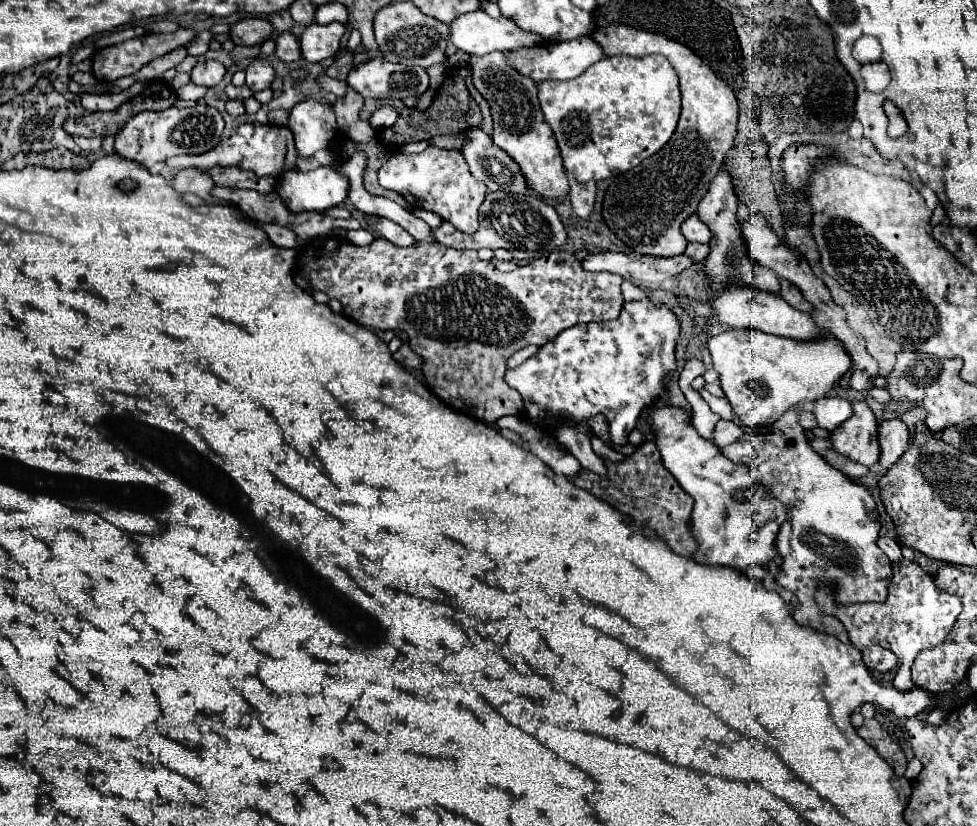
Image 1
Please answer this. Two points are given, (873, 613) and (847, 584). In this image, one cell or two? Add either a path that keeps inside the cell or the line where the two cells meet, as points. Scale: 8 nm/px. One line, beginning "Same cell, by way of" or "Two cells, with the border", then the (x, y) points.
Two cells, with the border (820, 584), (823, 581), (829, 581), (829, 583), (835, 585), (835, 601), (840, 606), (885, 602), (887, 600), (888, 588)

